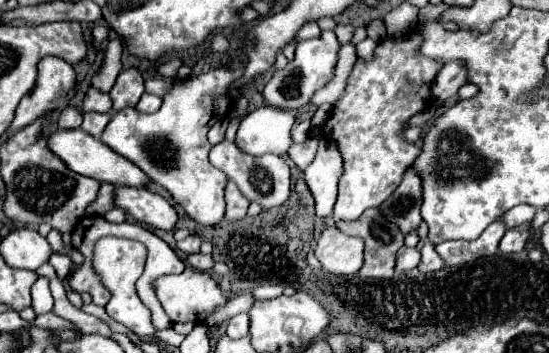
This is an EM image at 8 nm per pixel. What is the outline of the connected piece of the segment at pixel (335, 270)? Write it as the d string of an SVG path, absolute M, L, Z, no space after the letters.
M327 228L315 246L315 258L329 274L351 276L363 266L363 240Z

